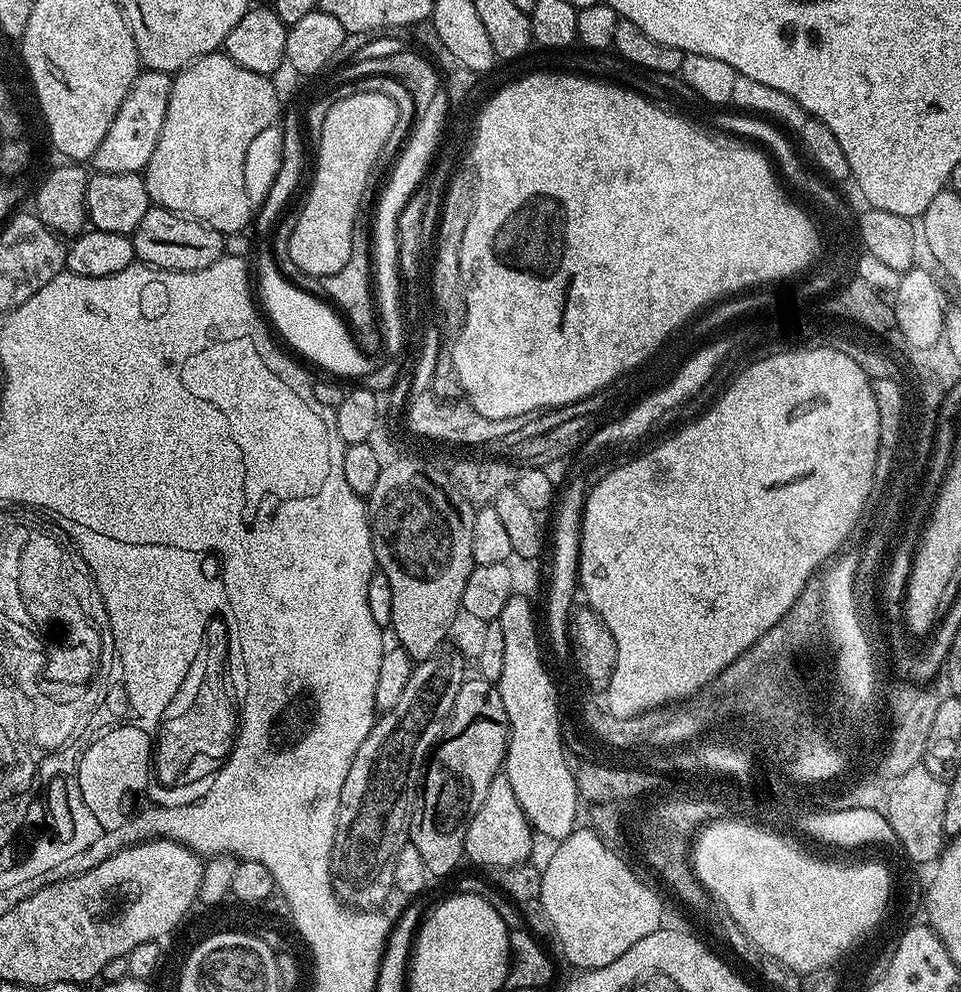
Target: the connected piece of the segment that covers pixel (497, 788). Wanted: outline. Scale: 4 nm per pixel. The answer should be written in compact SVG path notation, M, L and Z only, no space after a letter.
M501 774L494 778L494 782L490 782L490 790L486 790L486 802L482 802L478 814L474 814L466 830L464 855L469 861L472 859L476 864L485 864L491 870L509 868L523 864L531 857L528 855L532 852L532 836L534 829L514 796L510 782Z

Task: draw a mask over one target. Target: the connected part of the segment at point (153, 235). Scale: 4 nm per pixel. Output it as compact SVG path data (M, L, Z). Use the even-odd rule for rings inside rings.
M149 207L146 218L138 222L136 231L131 233L136 260L149 268L161 268L167 272L197 272L206 270L224 255L224 236L201 220L179 216L165 208Z

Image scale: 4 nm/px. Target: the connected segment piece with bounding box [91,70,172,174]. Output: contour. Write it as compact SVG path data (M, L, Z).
M141 71L134 86L126 94L114 122L110 122L110 130L106 138L92 155L91 163L96 172L106 174L143 173L150 162L150 154L154 154L154 146L158 146L158 134L162 134L162 122L166 122L166 110L170 102L172 76L166 72Z

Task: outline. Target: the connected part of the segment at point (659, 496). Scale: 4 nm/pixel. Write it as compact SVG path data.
M798 350L797 352L778 353L773 351L765 360L756 360L745 372L740 372L732 380L732 385L713 402L712 408L708 408L693 424L688 424L677 436L672 436L669 440L661 442L657 448L649 450L645 456L636 456L630 462L630 466L622 466L615 474L609 474L607 478L602 478L587 493L588 501L583 501L583 528L580 533L584 536L584 583L586 585L586 598L592 600L595 608L600 608L602 623L612 627L612 632L616 632L618 641L618 667L616 667L616 680L613 681L618 692L626 692L625 703L629 707L646 706L647 704L661 704L665 698L670 698L676 694L680 700L688 697L695 697L703 693L702 690L707 684L711 685L720 673L727 670L738 657L743 654L748 647L752 647L754 642L762 635L766 634L792 606L796 599L802 594L803 588L807 586L810 574L836 548L836 544L846 544L848 535L852 532L852 527L856 523L861 523L862 504L866 502L867 495L870 494L871 486L868 480L872 480L872 456L876 456L876 404L872 404L872 392L868 392L868 384L864 384L864 376L860 376L860 368L852 364L852 360L844 360L844 356L836 356L836 352L818 352L817 350Z

